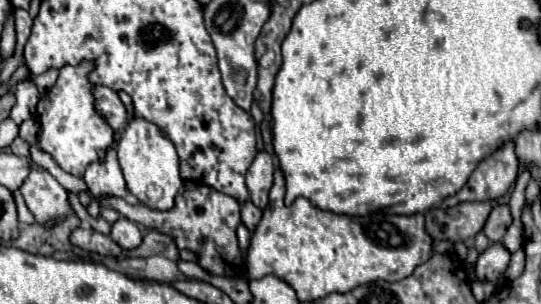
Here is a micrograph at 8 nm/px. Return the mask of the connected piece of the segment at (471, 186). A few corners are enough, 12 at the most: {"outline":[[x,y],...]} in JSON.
{"outline":[[514,140],[476,166],[440,208],[500,198],[516,182]]}

